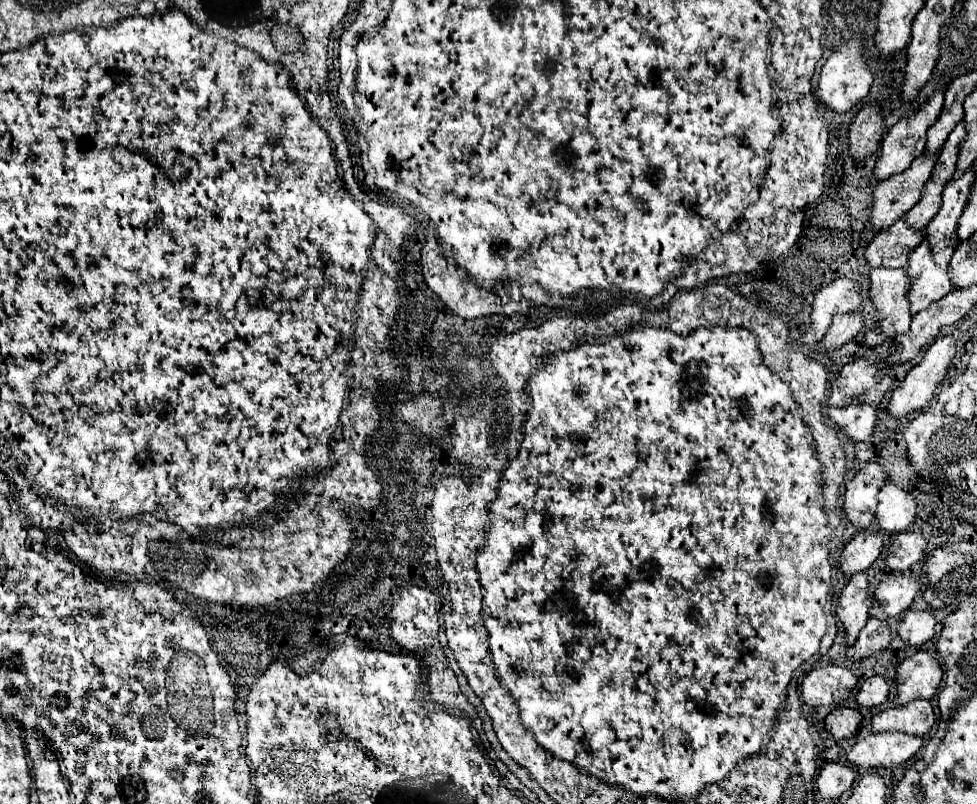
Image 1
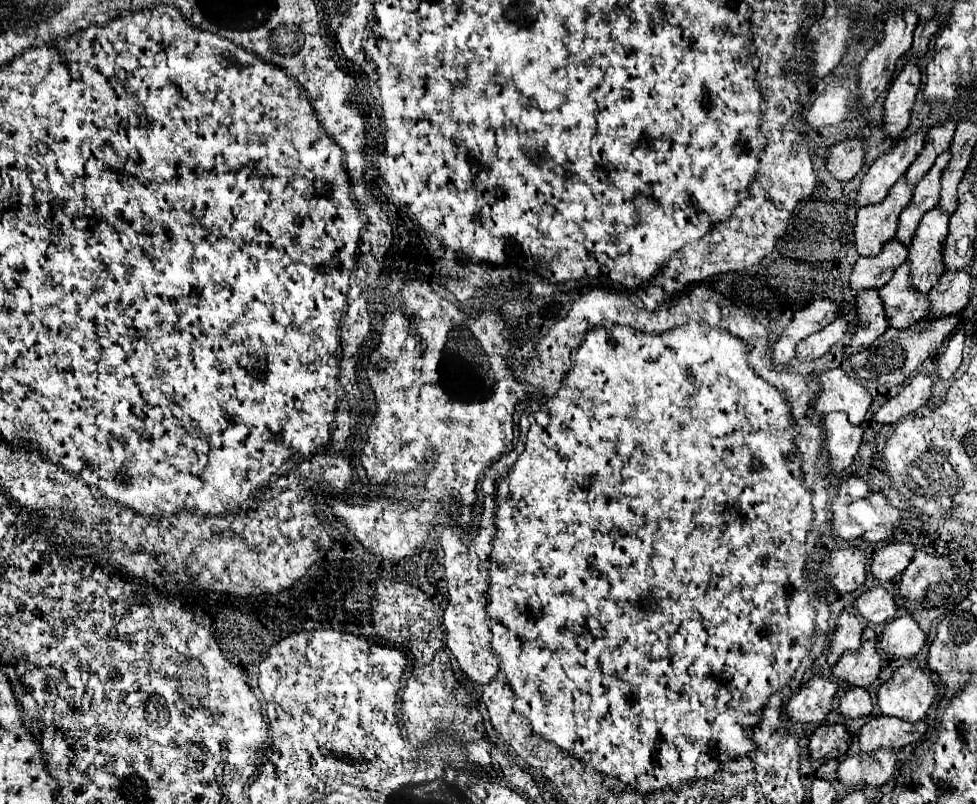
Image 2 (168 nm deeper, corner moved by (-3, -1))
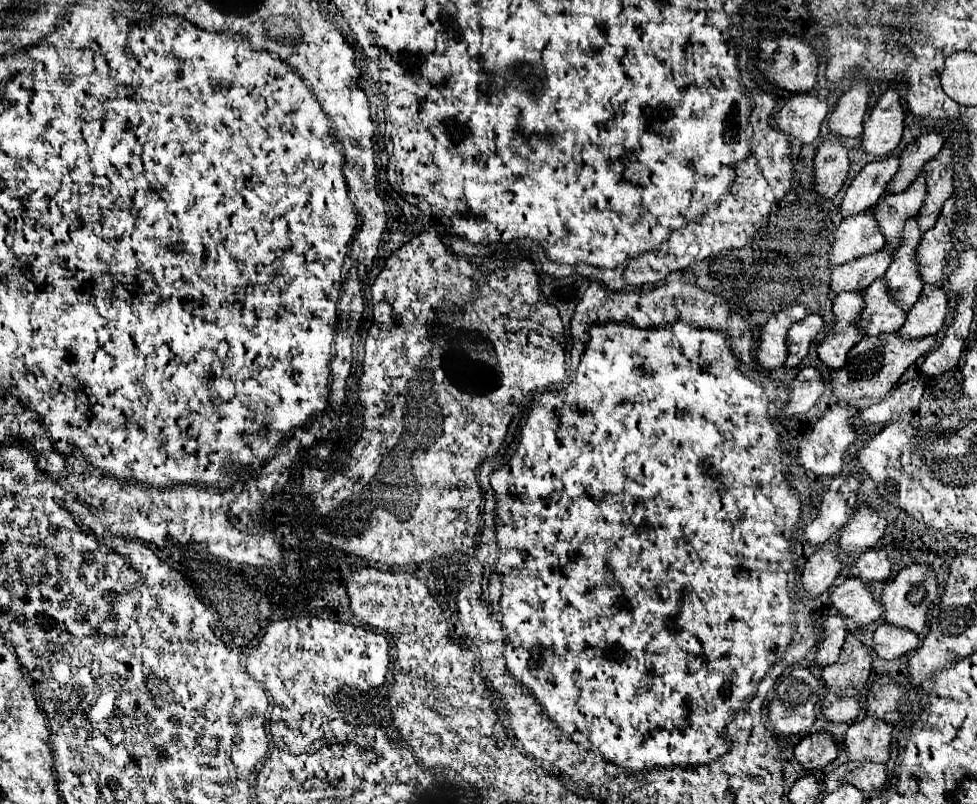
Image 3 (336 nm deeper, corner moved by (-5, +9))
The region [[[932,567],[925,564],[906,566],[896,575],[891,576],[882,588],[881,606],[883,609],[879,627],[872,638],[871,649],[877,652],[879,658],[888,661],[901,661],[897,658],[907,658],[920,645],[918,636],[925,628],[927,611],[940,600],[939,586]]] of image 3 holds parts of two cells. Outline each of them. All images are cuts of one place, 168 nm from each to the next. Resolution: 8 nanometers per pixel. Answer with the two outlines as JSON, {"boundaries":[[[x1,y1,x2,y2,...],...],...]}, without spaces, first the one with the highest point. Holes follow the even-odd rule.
{"boundaries":[[[925,564,906,566,896,575,891,576,883,586,880,596,883,609,881,622,911,630,919,635,925,628,927,611,940,600,937,583,934,569]],[[880,623,872,638,871,649,877,652,879,658,888,661,901,661,897,658,907,658,920,645,920,637,911,630,898,628,886,623]]]}

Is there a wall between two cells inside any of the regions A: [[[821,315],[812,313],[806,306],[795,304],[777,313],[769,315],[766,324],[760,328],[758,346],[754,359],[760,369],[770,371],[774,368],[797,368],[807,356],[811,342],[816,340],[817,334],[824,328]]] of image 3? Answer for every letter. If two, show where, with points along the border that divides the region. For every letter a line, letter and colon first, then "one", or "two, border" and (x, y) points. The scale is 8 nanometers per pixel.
A: two, border (811, 313), (807, 313), (788, 328), (785, 338), (786, 356), (783, 365)

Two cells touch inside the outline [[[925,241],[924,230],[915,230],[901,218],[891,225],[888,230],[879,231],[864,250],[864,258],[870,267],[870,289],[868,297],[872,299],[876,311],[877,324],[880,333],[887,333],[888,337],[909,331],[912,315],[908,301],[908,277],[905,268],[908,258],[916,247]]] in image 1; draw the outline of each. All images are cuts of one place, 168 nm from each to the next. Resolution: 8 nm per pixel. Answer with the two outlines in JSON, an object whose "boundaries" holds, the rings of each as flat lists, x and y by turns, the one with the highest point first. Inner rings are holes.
{"boundaries":[[[901,218,888,230,879,231,864,250,864,258,870,269,905,269,908,258,916,247,925,241,924,230,915,230]],[[878,267,871,269,869,274,870,289,868,297,872,299,874,311,876,311,877,324,880,333,887,333,888,337,909,331,912,315,908,301,908,277,905,269,887,269]]]}

